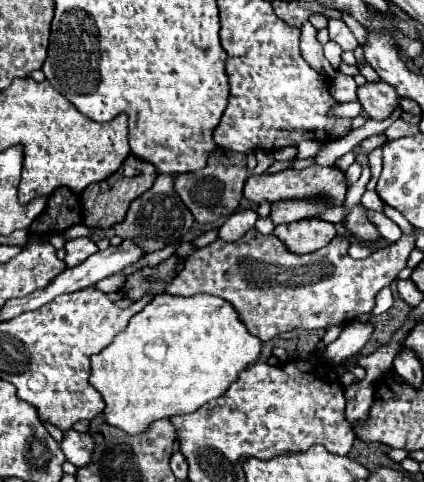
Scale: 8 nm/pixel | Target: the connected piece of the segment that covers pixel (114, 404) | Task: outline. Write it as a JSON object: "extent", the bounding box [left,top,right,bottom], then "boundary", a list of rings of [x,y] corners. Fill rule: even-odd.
{"extent":[91,296,263,434],"boundary":[[[155,296],[141,312],[137,312],[123,332],[105,346],[99,354],[91,356],[91,384],[101,392],[107,408],[103,416],[107,424],[125,430],[127,434],[143,432],[151,422],[175,414],[191,414],[203,404],[219,398],[239,374],[257,362],[263,340],[255,338],[237,310],[219,296]]]}

